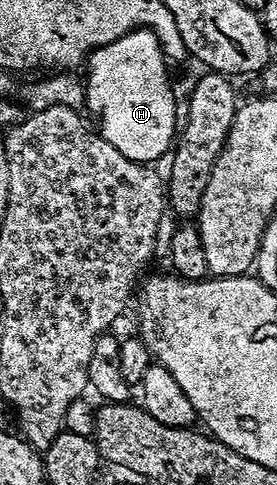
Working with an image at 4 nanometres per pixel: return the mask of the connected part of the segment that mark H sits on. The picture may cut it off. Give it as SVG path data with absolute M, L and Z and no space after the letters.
M135 28L129 34L117 38L96 48L85 61L86 103L85 108L95 115L99 135L121 150L125 158L138 164L151 164L168 155L172 151L173 141L177 136L177 120L175 124L175 92L171 89L171 80L167 77L169 61L163 55L157 34L150 28Z

